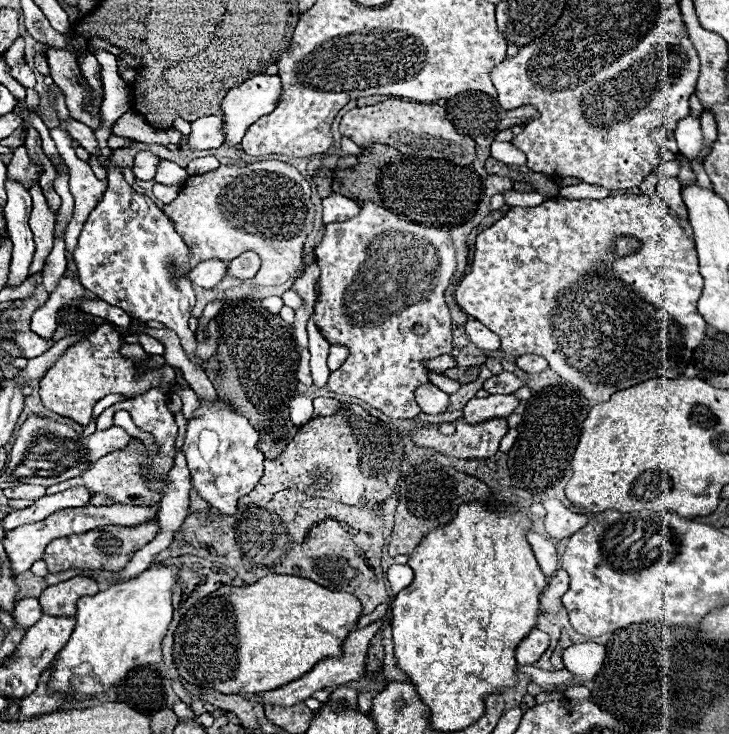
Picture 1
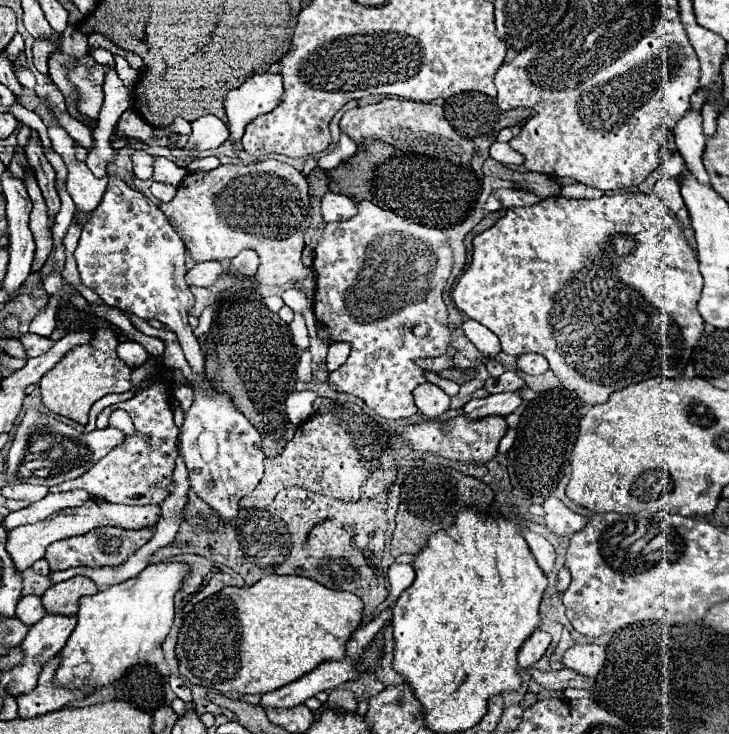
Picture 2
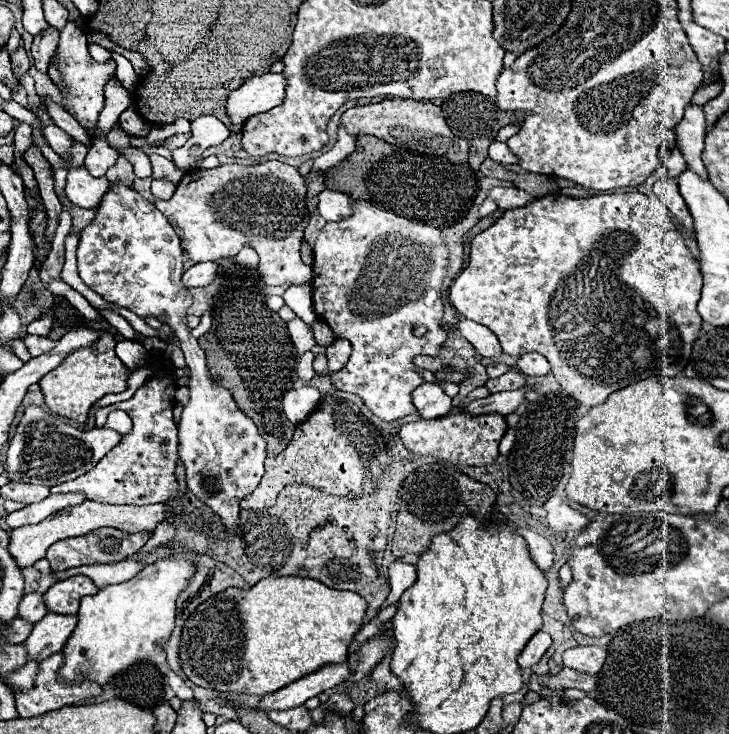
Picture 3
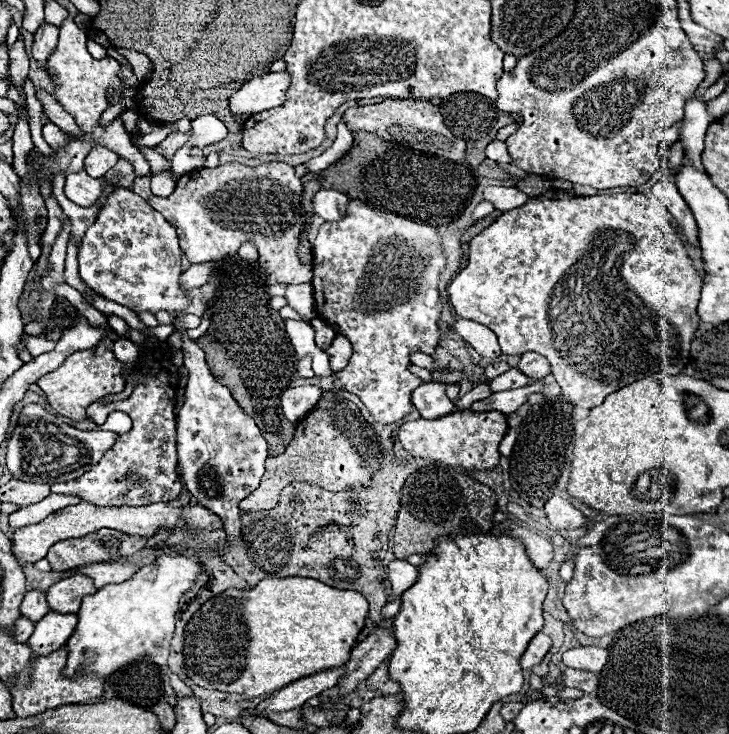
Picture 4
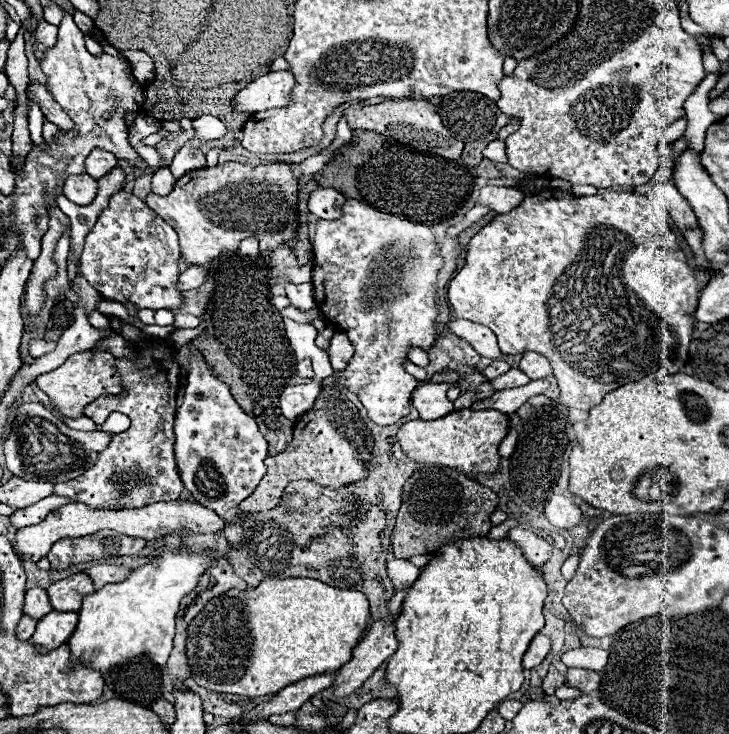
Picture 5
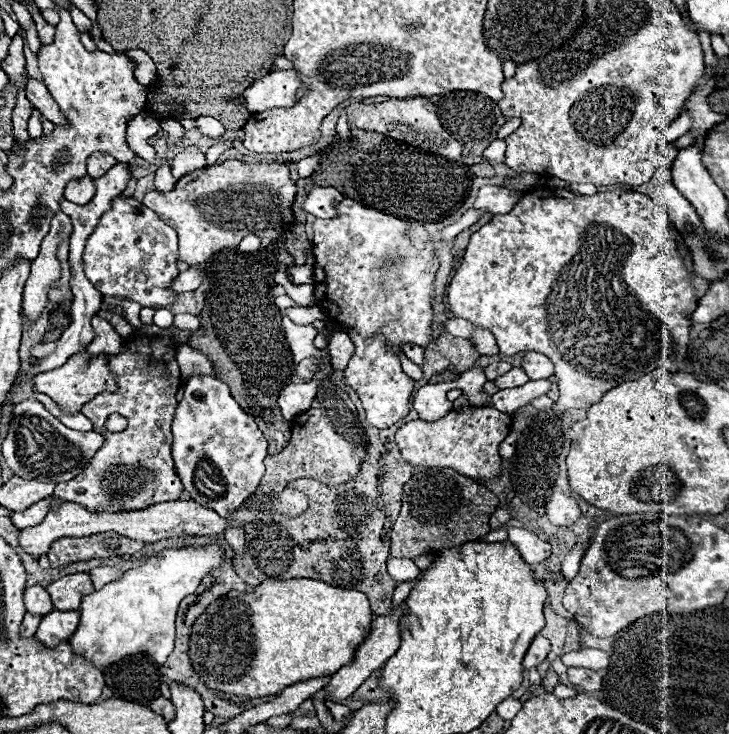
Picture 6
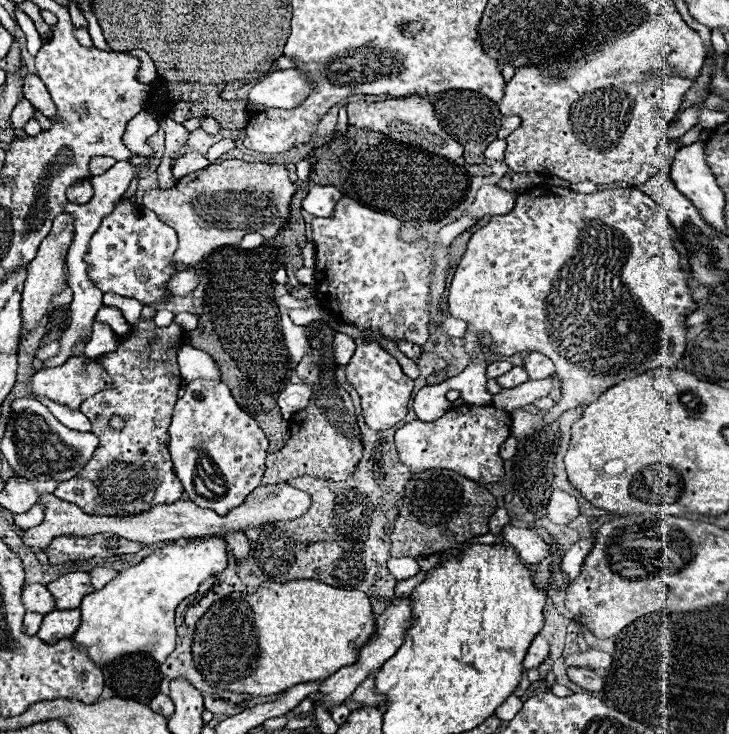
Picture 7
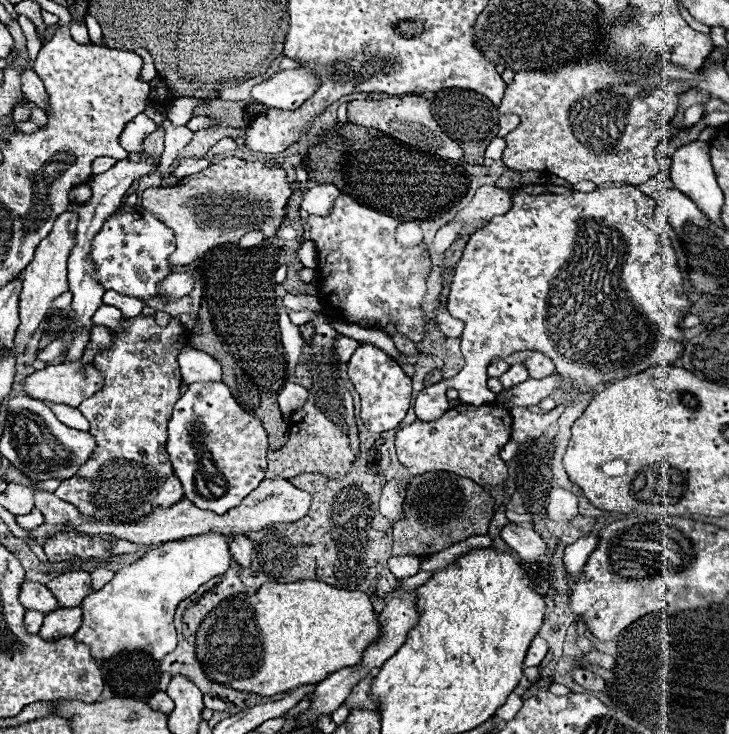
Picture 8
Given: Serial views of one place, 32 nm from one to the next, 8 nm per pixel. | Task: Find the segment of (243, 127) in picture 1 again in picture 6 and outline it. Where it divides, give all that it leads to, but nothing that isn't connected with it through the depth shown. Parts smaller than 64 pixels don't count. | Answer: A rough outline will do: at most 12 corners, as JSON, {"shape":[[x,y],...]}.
{"shape":[[274,70],[242,94],[248,112],[292,108],[304,84]]}

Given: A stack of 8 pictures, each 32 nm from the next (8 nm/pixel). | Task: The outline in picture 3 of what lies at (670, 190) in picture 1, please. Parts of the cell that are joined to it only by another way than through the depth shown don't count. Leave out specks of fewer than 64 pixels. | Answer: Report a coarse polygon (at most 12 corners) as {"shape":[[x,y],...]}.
{"shape":[[674,178],[654,184],[656,198],[672,210],[692,238],[694,220]]}

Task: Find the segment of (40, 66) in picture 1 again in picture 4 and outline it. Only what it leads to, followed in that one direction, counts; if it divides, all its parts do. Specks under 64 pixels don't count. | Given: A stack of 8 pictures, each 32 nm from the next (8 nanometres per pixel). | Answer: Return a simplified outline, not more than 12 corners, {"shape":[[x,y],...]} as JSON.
{"shape":[[44,23],[34,34],[32,56],[40,66],[58,43],[58,28]]}

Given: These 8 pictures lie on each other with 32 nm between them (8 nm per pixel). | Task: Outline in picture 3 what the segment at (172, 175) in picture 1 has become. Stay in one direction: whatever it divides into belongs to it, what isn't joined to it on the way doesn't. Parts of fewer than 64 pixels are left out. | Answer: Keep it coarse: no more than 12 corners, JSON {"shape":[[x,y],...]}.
{"shape":[[148,154],[152,178],[166,178],[178,184],[184,176],[170,160]]}

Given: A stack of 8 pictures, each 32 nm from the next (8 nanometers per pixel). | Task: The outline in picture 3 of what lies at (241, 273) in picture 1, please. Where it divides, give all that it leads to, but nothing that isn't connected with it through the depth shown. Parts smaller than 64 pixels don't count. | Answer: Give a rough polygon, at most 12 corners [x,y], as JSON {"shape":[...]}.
{"shape":[[244,246],[234,258],[250,270],[258,266],[258,254],[252,246]]}

